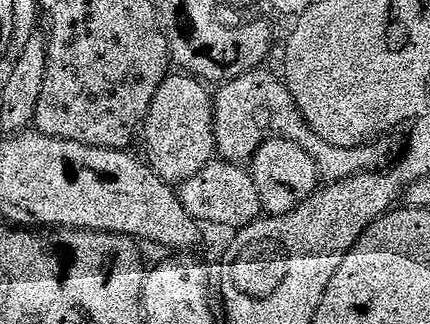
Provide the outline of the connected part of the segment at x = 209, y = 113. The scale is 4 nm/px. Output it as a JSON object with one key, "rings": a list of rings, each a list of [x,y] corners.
{"rings":[[[176,72],[165,78],[150,104],[148,118],[142,127],[142,142],[144,138],[144,146],[148,149],[146,161],[154,173],[169,184],[183,184],[191,177],[197,176],[217,157],[214,98],[210,90],[208,94],[207,89],[209,90],[209,87],[201,79],[191,77],[184,72]]]}

